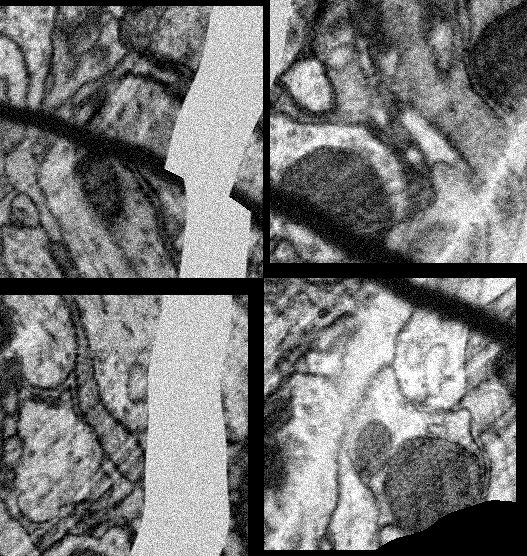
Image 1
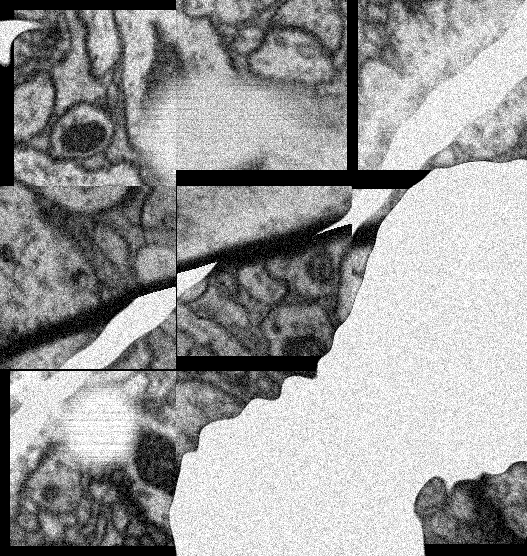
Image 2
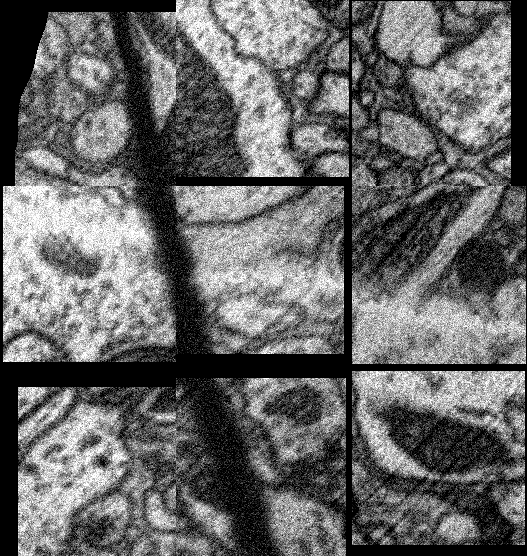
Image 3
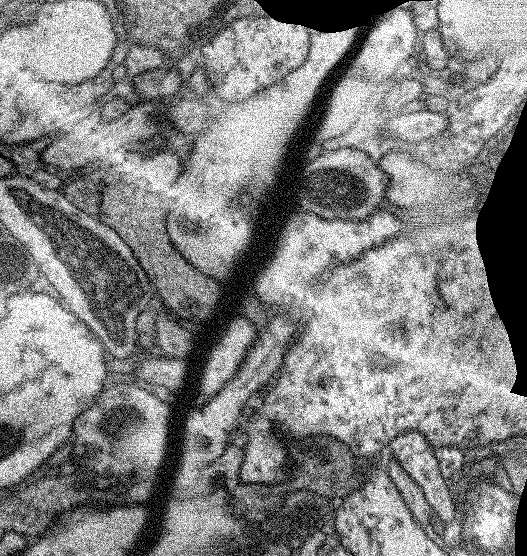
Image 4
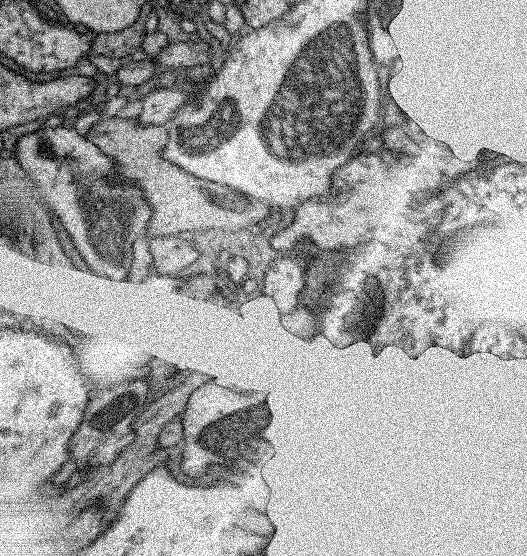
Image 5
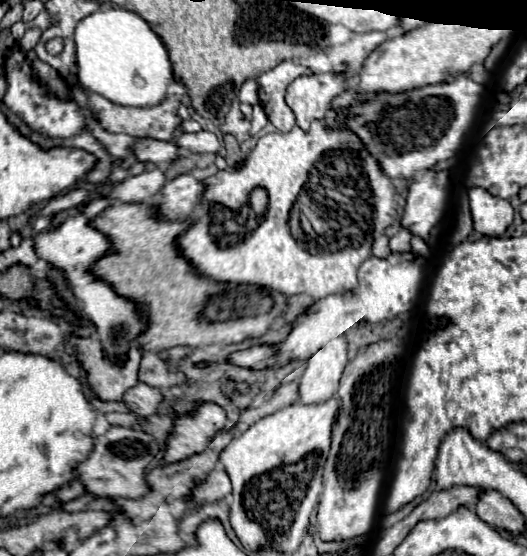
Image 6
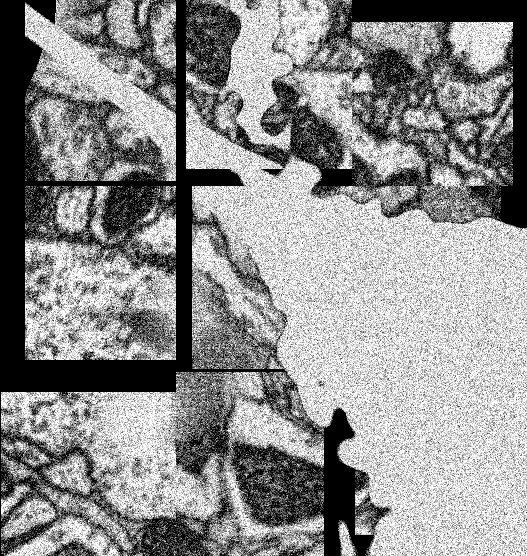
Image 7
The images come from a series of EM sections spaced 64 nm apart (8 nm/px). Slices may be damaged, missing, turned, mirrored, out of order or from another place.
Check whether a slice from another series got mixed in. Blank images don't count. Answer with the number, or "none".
1

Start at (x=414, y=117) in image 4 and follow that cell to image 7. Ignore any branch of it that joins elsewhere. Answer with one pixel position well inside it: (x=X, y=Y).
(x=126, y=131)

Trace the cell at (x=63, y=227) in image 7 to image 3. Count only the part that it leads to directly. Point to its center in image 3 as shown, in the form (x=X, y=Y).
(x=100, y=134)

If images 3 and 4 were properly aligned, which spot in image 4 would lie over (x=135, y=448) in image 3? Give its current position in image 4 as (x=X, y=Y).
(x=336, y=498)

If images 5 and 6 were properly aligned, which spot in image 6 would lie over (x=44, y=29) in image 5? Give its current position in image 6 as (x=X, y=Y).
(x=54, y=90)

